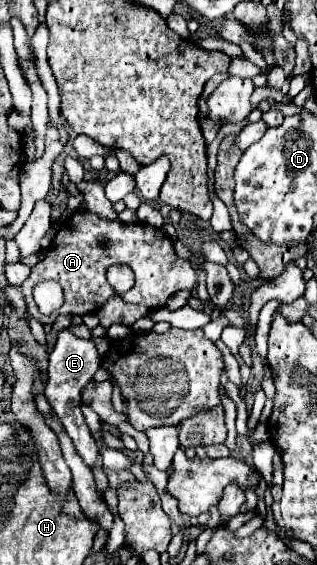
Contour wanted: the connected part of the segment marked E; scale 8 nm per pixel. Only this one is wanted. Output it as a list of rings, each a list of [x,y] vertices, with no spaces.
[[[61,329],[57,331],[57,339],[55,339],[55,347],[53,347],[53,353],[49,355],[49,383],[45,387],[45,397],[47,401],[51,403],[53,411],[57,413],[59,421],[63,423],[67,435],[71,437],[73,445],[75,445],[75,451],[77,455],[93,469],[93,465],[97,463],[99,459],[99,447],[95,443],[95,439],[91,437],[91,431],[89,427],[85,425],[85,419],[83,419],[83,413],[79,409],[79,403],[81,403],[81,389],[83,385],[95,375],[95,371],[99,369],[101,365],[101,359],[97,355],[97,347],[93,343],[93,339],[85,341],[85,339],[79,339],[75,337],[69,329]]]

